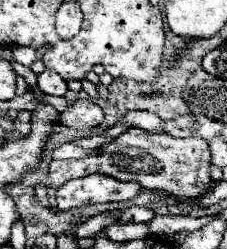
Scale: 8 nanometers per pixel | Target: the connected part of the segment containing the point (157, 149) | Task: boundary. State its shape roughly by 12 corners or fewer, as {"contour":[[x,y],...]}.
{"contour":[[132,128],[82,160],[54,160],[58,188],[108,174],[176,198],[210,190],[210,144]]}

